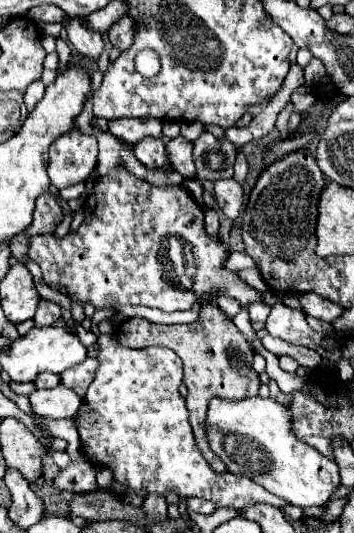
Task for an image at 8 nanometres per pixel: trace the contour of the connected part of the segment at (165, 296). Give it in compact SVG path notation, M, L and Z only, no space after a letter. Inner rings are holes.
M112 171L112 175L104 175L104 179L96 179L94 189L88 195L88 211L86 211L86 219L82 221L80 229L76 233L68 233L62 239L56 239L54 235L36 235L36 237L32 237L28 257L34 259L40 265L46 285L50 285L52 289L56 289L58 285L64 285L68 297L76 297L82 303L90 301L96 309L108 307L112 311L118 311L120 305L146 305L146 307L160 309L164 313L186 311L186 309L192 309L196 295L208 293L212 289L220 289L220 295L230 295L230 297L240 301L242 311L234 317L234 325L252 343L254 351L260 353L266 359L266 373L268 373L270 379L276 381L280 391L282 393L294 393L294 391L300 391L300 389L306 391L306 393L312 391L312 395L320 403L324 403L326 407L336 407L336 397L334 395L328 395L320 387L316 389L316 385L310 385L306 379L300 379L296 373L282 371L280 365L278 365L278 357L264 349L262 341L256 337L256 331L252 329L252 323L250 323L250 317L248 317L248 305L254 303L254 301L260 301L260 299L264 299L268 305L274 305L276 301L282 299L282 295L274 295L270 291L260 293L260 291L248 287L238 277L238 273L230 273L230 271L222 269L222 263L228 257L228 253L224 249L224 243L220 239L212 239L212 237L206 235L206 231L204 231L204 213L202 213L200 205L190 197L190 193L184 187L152 187L150 183L144 183L142 179L136 179L136 175L128 175L128 171ZM170 235L174 235L178 239L184 239L192 247L194 263L196 263L194 281L170 281L170 273L166 269L162 269L162 265L160 265L160 239L170 237Z

